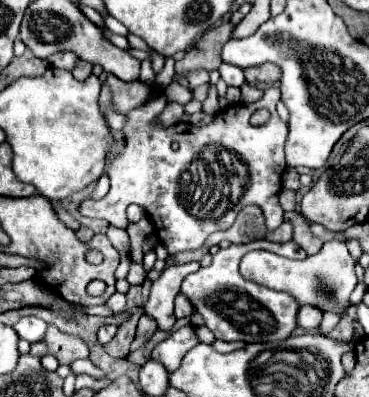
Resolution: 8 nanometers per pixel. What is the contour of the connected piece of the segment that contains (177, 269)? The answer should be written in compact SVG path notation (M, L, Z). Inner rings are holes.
M268 87L260 101L252 105L230 105L204 127L176 123L164 129L154 125L154 117L158 117L166 105L166 97L162 95L128 113L128 123L124 127L126 145L106 169L106 175L110 177L110 191L98 201L82 201L80 213L106 219L110 225L126 229L129 224L126 207L136 203L152 219L154 233L168 251L166 267L152 283L150 299L144 305L144 313L158 321L158 329L172 329L176 321L174 297L180 291L180 283L188 273L198 271L198 261L184 265L174 263L176 253L200 249L210 233L228 229L246 205L262 209L270 231L282 225L284 211L278 203L278 193L282 187L280 177L286 169L284 143L288 137L288 123L284 123L276 113L278 101L280 89ZM260 107L270 111L270 119L268 123L254 127L248 119ZM172 141L180 143L178 151L170 147Z

